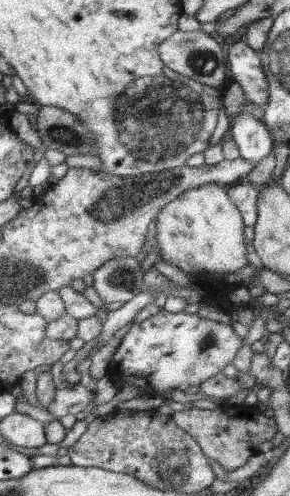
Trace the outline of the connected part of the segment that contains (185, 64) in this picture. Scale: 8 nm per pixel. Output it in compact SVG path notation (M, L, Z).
M202 30L174 31L159 44L161 62L172 71L210 87L224 88L227 73L227 50L222 43Z

